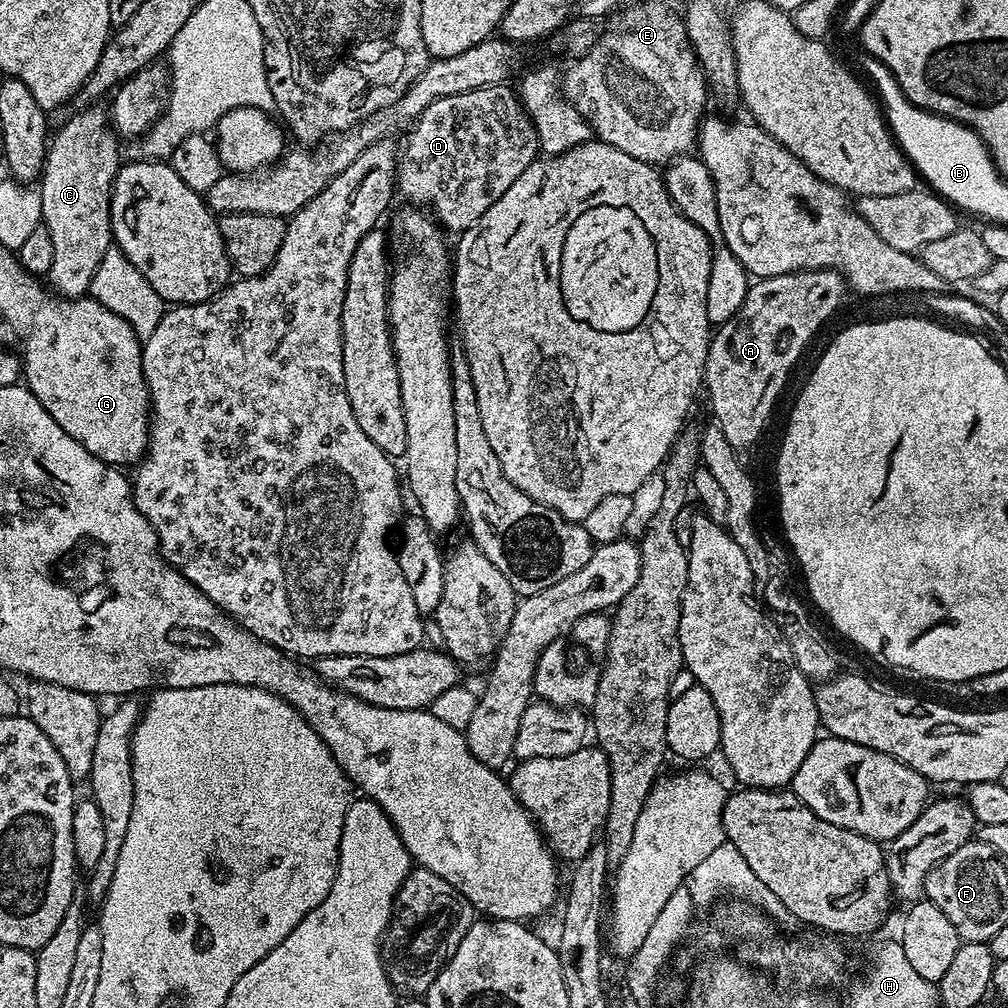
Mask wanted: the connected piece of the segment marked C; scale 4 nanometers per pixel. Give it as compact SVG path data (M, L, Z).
M89 106L75 114L77 116L70 117L57 132L55 129L48 150L44 153L44 171L38 177L38 191L42 202L40 218L43 231L48 231L46 241L52 251L52 263L47 266L46 280L64 298L80 298L91 289L98 262L102 262L108 249L113 247L110 214L112 184L122 167L121 141L110 123L109 113L105 109L103 112L100 106Z

